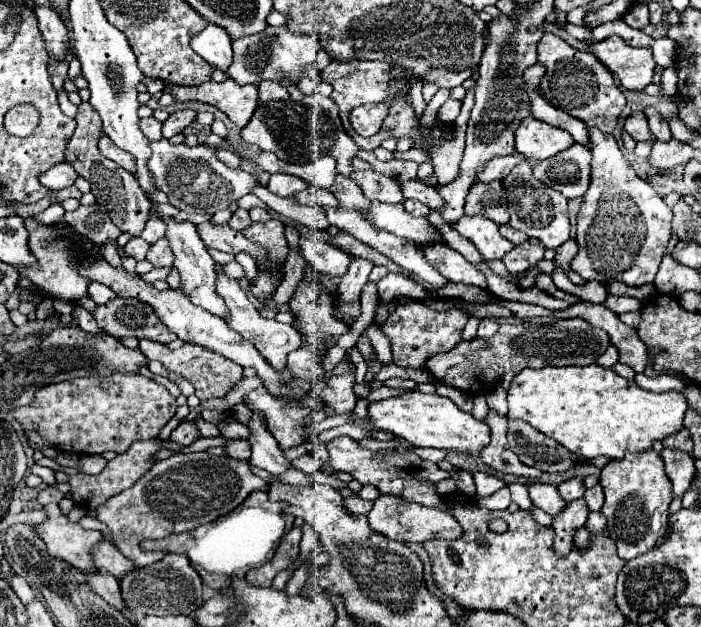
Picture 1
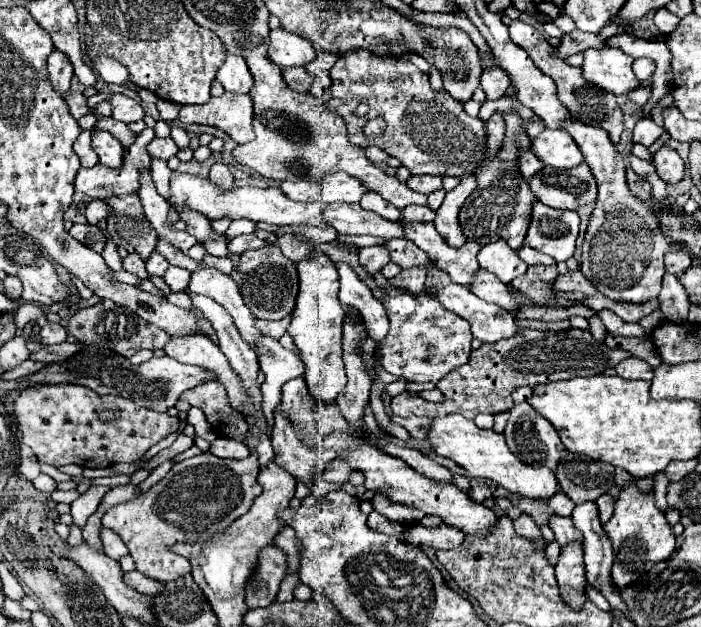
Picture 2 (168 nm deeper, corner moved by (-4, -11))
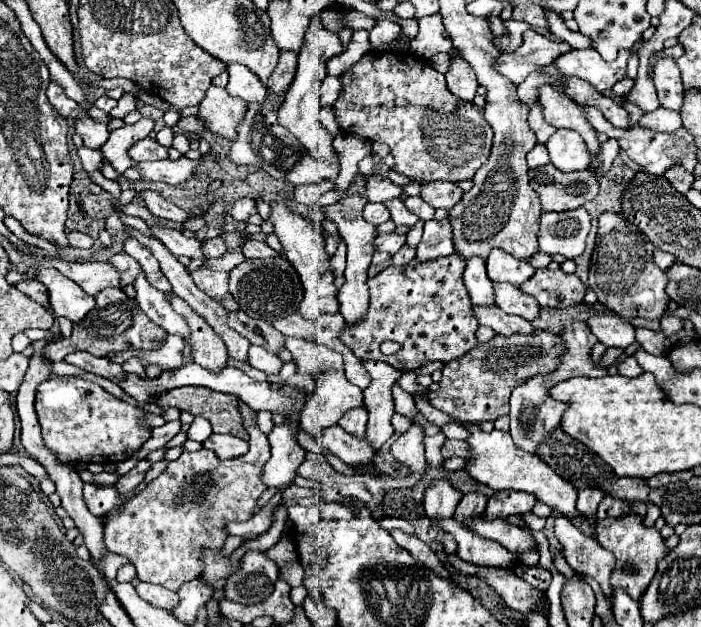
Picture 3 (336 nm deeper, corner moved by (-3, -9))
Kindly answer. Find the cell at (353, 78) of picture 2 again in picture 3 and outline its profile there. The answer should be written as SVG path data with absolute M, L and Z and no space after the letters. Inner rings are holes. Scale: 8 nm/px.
M371 51L363 59L351 65L343 75L343 89L339 99L333 103L337 123L345 133L359 135L367 141L379 141L389 145L391 155L395 157L395 167L399 175L413 177L419 183L431 181L463 181L471 179L475 171L487 163L493 129L483 119L483 109L455 97L447 85L445 77L437 73L427 59L421 59L411 53L393 53L393 51Z

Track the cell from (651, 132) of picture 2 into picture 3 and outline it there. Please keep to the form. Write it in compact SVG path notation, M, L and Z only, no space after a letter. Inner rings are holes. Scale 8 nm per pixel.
M659 107L657 111L651 111L651 113L645 113L641 119L639 119L639 125L645 125L647 129L655 129L655 131L675 131L681 127L681 115L671 111L671 109L665 109L665 107Z

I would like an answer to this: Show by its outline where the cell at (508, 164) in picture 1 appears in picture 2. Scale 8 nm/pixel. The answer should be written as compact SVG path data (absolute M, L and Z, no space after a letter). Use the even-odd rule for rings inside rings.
M530 151L520 153L520 157L518 157L518 171L520 171L520 175L522 175L524 179L530 179L530 177L532 177L536 171L540 171L542 167L544 167L544 163L540 163L540 159L532 157Z

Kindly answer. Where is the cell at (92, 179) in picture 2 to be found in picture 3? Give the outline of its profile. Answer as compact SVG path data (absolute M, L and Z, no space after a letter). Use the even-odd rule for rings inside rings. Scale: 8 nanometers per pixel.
M179 157L177 161L163 159L163 161L151 161L151 163L137 163L135 167L143 173L143 179L147 181L165 181L171 185L181 185L195 175L199 161Z

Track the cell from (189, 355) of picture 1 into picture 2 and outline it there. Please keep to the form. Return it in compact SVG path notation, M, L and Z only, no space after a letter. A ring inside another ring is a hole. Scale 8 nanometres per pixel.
M216 379L204 381L188 391L184 391L184 399L192 405L204 411L208 423L216 429L218 435L242 441L248 425L244 423L244 415L236 411L226 395L226 389Z

